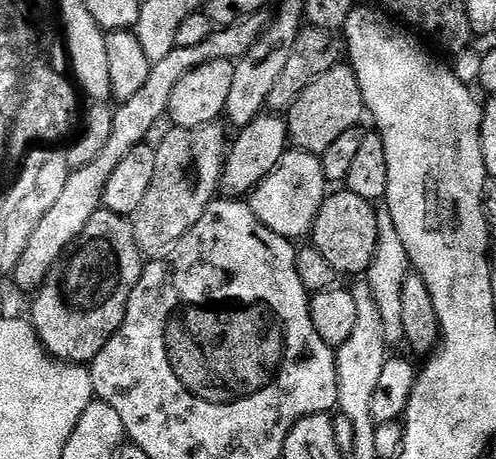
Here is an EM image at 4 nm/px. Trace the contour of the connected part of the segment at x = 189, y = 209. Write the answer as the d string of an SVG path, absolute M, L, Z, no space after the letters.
M219 122L201 127L172 127L155 144L154 178L142 205L138 205L131 220L136 244L141 256L159 257L169 251L198 221L202 213L217 198L220 174L224 171L224 156L230 146Z

